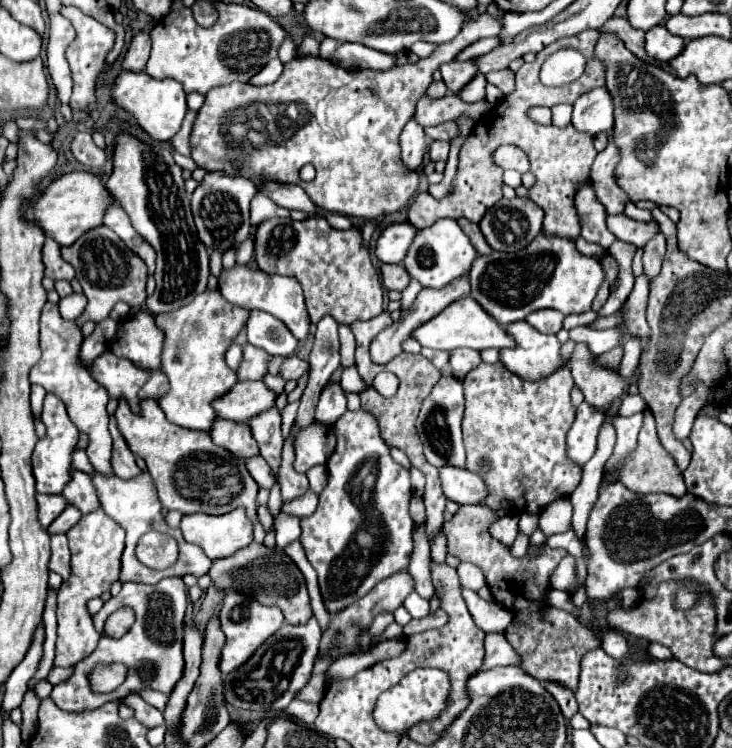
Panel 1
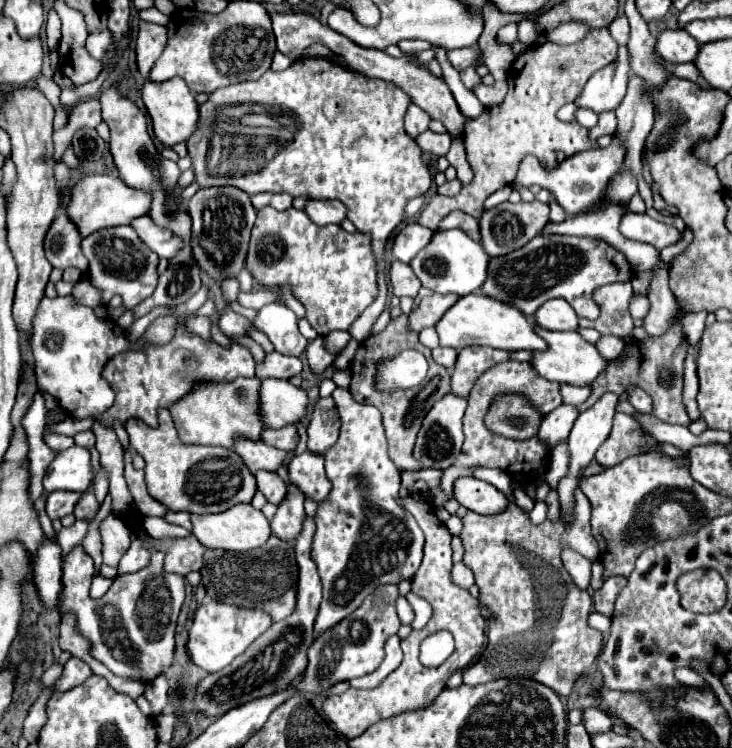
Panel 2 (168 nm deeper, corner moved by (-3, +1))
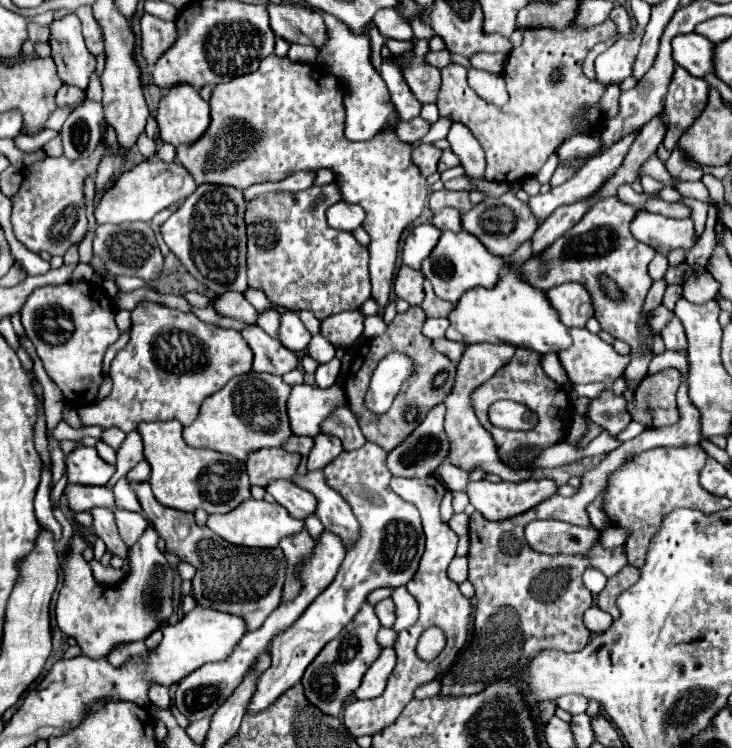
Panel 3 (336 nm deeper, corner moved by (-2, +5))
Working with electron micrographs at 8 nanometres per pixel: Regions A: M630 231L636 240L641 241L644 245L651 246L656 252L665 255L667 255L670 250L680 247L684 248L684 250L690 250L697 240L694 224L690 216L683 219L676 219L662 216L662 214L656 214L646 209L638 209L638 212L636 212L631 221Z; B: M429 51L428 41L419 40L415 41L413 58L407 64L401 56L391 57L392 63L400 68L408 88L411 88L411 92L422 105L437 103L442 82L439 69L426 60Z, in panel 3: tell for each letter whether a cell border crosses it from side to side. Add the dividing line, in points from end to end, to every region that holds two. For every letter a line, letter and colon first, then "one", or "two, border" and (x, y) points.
A: one
B: one

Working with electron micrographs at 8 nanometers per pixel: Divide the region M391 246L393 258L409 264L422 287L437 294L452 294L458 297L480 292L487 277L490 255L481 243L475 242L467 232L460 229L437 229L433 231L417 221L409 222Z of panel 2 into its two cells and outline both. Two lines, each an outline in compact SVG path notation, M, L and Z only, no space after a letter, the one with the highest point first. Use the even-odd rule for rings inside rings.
M417 221L409 222L393 240L391 253L393 258L399 262L409 264L420 250L428 246L432 241L435 231L421 226Z
M437 229L428 246L418 252L410 267L416 274L422 287L437 294L452 294L458 297L480 292L487 277L490 255L481 243L475 242L467 232L460 229Z

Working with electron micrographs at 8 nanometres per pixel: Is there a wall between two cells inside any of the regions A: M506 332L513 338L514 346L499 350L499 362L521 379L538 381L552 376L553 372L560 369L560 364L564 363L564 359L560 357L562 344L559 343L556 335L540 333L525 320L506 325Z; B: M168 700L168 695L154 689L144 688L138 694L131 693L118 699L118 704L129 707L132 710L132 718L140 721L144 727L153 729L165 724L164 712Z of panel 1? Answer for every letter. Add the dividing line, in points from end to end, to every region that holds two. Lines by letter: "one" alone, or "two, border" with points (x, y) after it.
A: one
B: two, border (137, 694), (150, 704), (163, 714)

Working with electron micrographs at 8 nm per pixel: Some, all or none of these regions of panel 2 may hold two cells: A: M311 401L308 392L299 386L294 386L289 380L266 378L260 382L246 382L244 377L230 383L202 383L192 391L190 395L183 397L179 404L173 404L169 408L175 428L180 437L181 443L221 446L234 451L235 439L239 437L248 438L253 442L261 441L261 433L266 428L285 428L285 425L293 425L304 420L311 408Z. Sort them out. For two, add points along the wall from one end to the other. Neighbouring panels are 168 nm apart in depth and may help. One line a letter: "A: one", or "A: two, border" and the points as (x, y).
A: two, border (261, 384), (258, 401), (259, 414), (262, 418), (261, 421), (266, 427)

